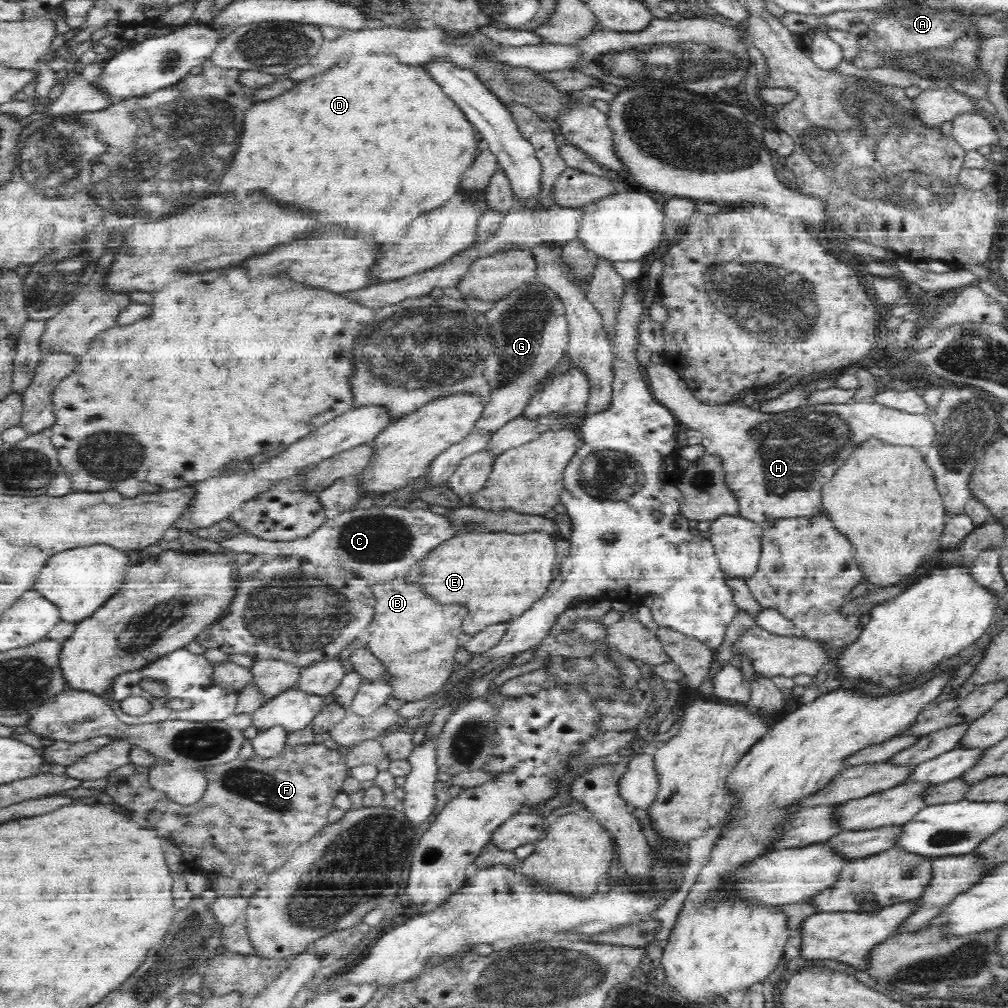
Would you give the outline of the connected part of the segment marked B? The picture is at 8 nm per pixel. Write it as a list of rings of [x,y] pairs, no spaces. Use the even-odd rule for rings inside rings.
[[[394,579],[383,583],[371,583],[373,595],[376,597],[375,615],[363,638],[367,647],[382,661],[385,672],[377,680],[384,681],[392,687],[392,698],[412,702],[420,700],[441,690],[452,676],[454,654],[463,644],[462,618],[468,614],[464,606],[440,606],[428,600],[417,583],[406,583],[402,579]]]

